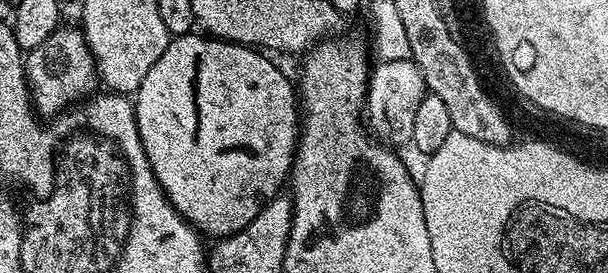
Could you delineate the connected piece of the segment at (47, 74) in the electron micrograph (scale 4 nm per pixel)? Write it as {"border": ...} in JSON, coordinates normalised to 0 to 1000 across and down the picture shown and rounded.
{"border":[[[100,92],[87,128],[76,136],[76,150],[69,150],[69,165],[44,190],[39,278],[46,289],[54,396],[67,425],[90,429],[100,418],[107,399],[143,366],[160,330],[158,304],[161,319],[158,216],[130,95]]]}

